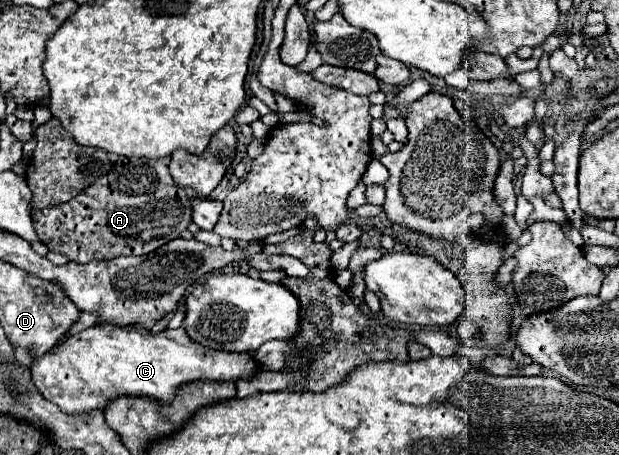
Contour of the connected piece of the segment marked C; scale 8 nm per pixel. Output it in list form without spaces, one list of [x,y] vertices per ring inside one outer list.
[[[97,323],[75,335],[65,335],[53,351],[33,357],[29,369],[37,391],[65,413],[103,409],[119,395],[145,395],[169,403],[179,385],[189,381],[237,381],[253,379],[257,373],[257,365],[249,355],[205,349],[189,339],[183,327],[149,333],[139,325],[113,327],[111,323]]]

